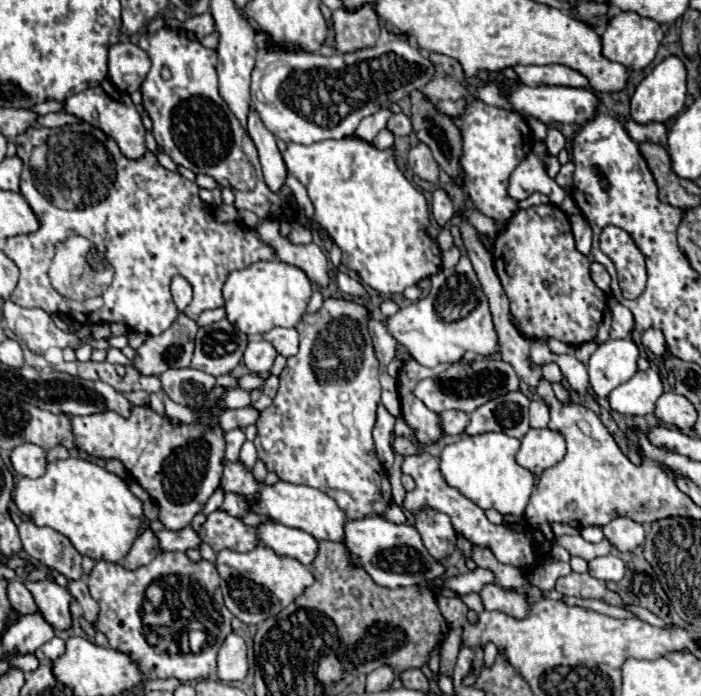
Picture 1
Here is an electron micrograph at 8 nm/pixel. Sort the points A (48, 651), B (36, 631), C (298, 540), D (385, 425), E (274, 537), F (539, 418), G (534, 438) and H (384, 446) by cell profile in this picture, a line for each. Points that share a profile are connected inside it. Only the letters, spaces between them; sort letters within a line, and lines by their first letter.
A
B
C E
D H
F
G

